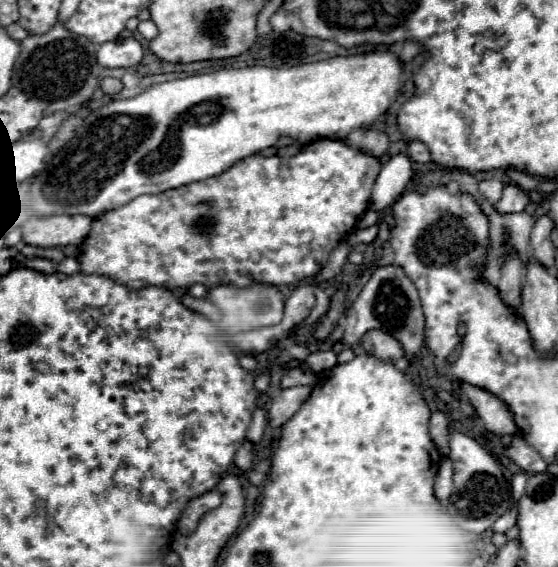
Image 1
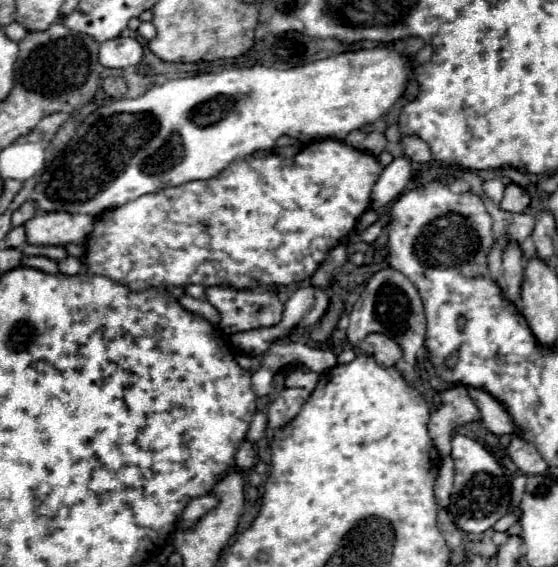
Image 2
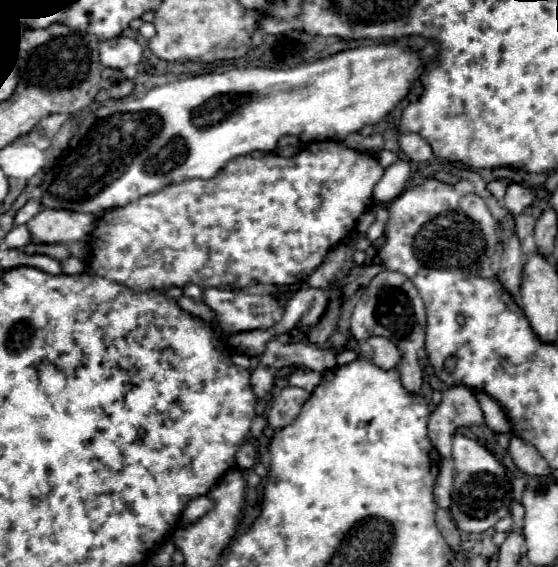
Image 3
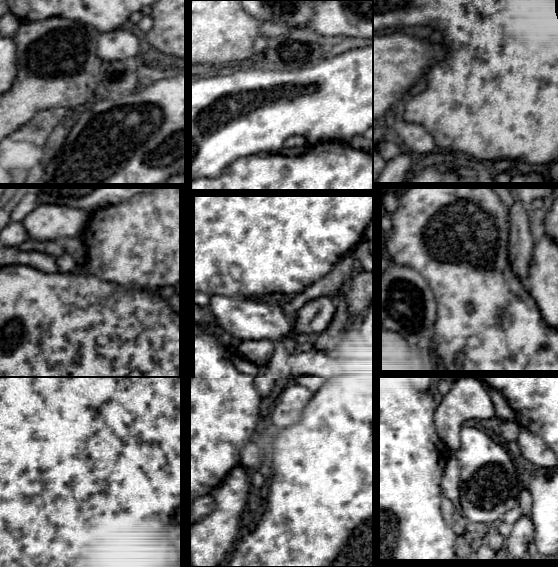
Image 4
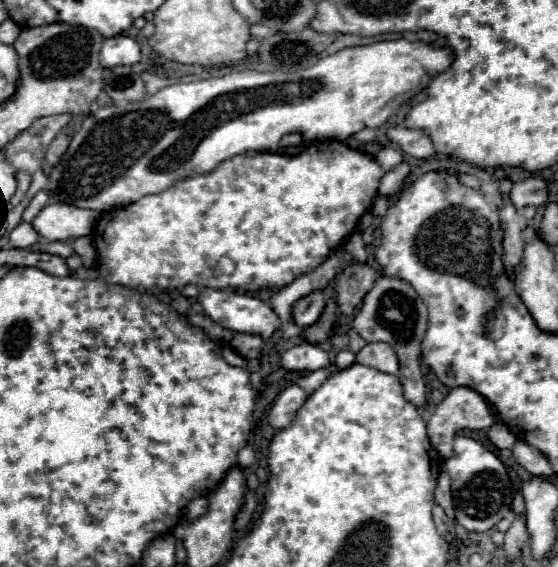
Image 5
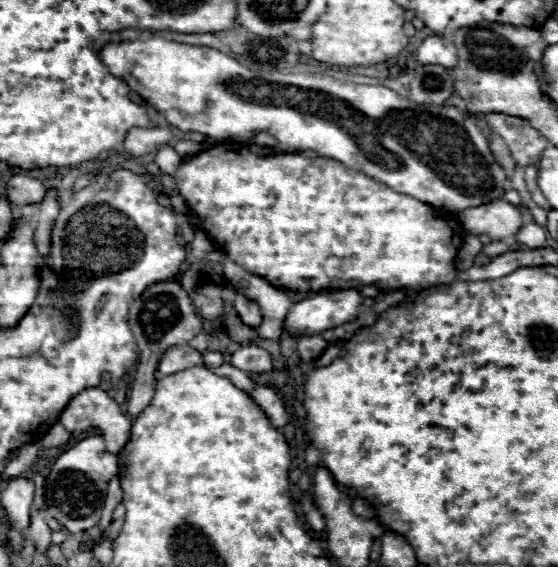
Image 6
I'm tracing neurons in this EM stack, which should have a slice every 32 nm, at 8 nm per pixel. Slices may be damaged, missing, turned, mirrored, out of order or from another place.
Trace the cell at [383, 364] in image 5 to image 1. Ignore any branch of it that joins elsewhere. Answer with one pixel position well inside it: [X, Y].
[378, 344]

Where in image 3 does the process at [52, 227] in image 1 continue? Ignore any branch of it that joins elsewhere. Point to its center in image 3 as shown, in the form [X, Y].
[51, 226]

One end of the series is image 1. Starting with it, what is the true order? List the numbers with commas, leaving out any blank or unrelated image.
1, 2, 3, 4, 5, 6

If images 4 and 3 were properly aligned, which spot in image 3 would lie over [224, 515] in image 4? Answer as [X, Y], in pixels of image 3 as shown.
[220, 516]

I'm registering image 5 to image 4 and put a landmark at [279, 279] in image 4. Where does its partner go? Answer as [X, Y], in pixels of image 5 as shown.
[270, 271]

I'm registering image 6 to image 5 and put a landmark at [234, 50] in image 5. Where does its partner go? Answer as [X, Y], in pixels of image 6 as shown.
[323, 50]

